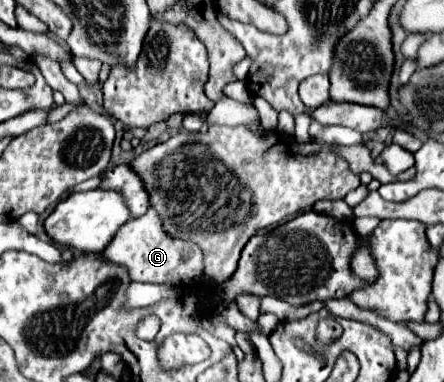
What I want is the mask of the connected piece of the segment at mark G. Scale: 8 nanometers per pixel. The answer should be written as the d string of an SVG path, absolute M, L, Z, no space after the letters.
M149 208L141 218L133 218L125 222L109 246L97 254L101 260L115 262L117 266L125 266L129 270L129 278L133 282L157 282L157 284L195 284L203 274L203 254L191 242L181 242L169 238L161 230L161 220L157 218L155 210Z

